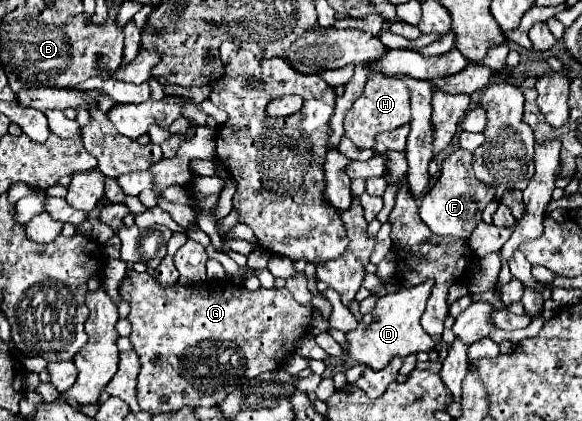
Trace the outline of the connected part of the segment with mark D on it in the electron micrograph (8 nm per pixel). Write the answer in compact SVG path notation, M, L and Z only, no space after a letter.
M431 281L415 285L415 287L407 287L401 289L397 293L389 293L385 297L379 297L373 311L367 313L361 321L359 327L355 331L345 333L347 337L347 349L345 353L357 361L363 363L371 369L383 369L395 355L399 357L407 357L411 353L419 353L419 351L429 351L435 347L431 335L427 335L427 331L421 331L421 315L425 311L425 303L429 299L431 293Z

